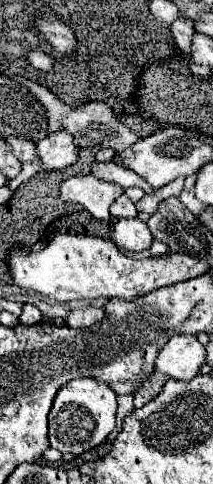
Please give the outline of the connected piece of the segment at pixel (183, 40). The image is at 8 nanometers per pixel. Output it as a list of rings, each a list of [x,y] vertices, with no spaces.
[[[180,16],[180,18],[176,18],[176,22],[170,28],[172,28],[172,36],[174,36],[174,42],[178,44],[178,48],[184,54],[190,54],[190,36],[194,32],[194,20]]]

